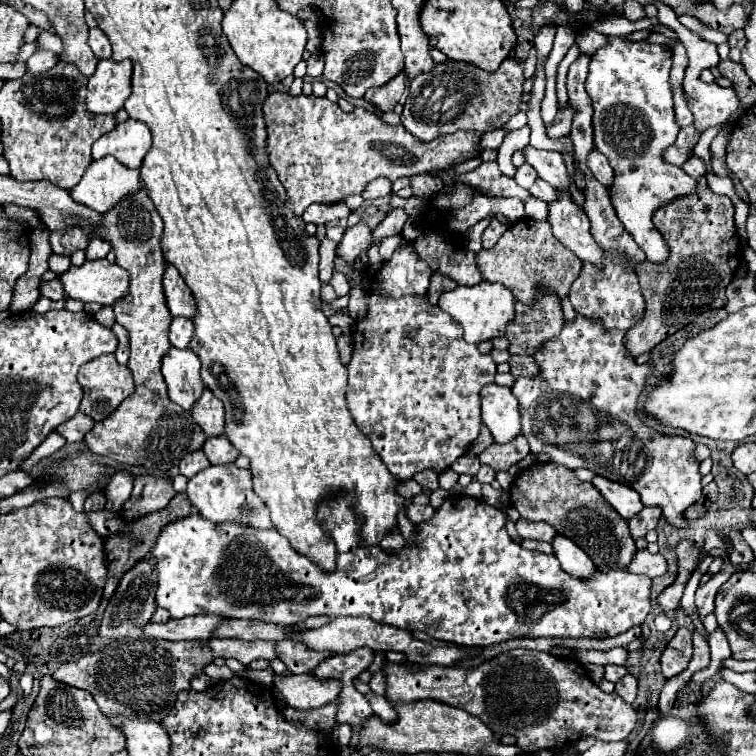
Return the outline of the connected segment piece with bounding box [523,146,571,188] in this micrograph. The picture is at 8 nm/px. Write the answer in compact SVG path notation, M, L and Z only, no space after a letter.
M525 146L523 154L525 154L525 162L535 168L539 178L543 178L555 188L571 186L563 164L563 156L559 152L547 152L547 150L537 150L533 146Z

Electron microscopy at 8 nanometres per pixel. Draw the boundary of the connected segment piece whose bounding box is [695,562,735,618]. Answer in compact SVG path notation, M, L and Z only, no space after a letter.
M725 562L723 568L703 586L697 588L695 594L695 606L699 610L699 618L705 618L709 612L713 612L715 608L715 594L719 592L719 586L723 586L723 582L727 582L727 578L733 574L735 566L731 562Z

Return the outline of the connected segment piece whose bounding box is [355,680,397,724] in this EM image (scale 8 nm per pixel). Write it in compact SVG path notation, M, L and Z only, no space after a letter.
M355 680L355 688L357 688L357 690L359 690L367 700L369 700L373 712L375 712L375 714L385 722L385 724L395 722L397 712L395 712L395 708L391 706L391 702L389 702L385 696L379 696L379 694L371 692L371 690L367 688L367 684L361 684L361 682L357 682L357 680Z

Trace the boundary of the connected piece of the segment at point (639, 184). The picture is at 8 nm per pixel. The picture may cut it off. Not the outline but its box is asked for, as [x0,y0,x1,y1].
[585,36,697,264]

